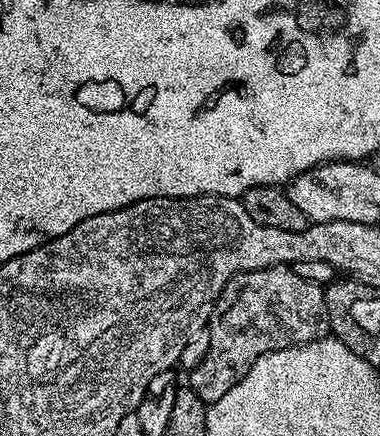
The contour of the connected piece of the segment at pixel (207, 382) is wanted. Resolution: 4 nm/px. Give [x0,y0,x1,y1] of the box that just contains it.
[188,265,330,405]

